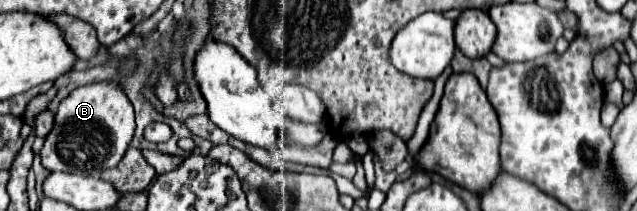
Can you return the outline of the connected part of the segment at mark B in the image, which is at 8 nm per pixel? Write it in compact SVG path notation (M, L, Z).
M98 81L74 89L54 115L54 127L40 151L46 171L66 171L98 177L104 169L120 163L134 137L134 111L118 81Z

